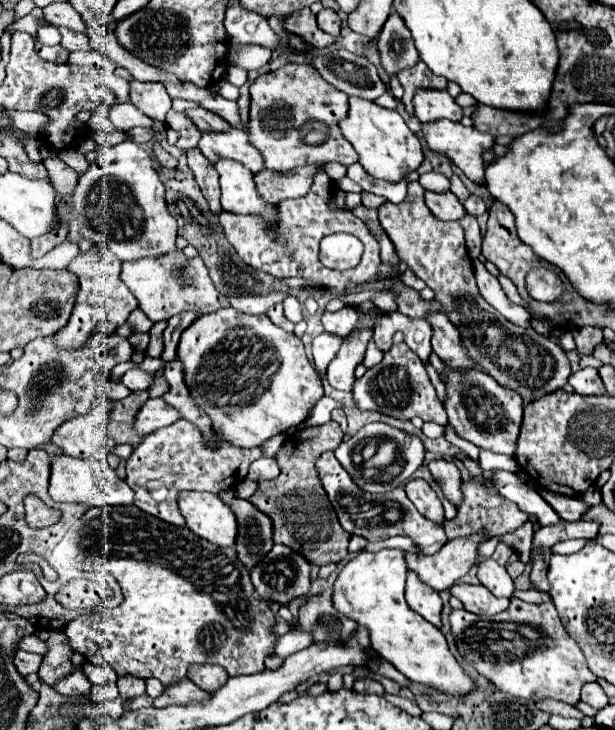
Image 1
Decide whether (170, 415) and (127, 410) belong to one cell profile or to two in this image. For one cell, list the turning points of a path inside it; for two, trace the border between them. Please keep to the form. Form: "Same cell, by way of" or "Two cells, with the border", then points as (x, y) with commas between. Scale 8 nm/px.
Two cells, with the border (144, 435), (139, 434), (134, 429), (134, 421), (141, 406), (150, 398)

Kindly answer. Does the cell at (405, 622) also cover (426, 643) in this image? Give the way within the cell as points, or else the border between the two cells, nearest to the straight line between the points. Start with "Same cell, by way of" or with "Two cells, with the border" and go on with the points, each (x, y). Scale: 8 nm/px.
Same cell, by way of (411, 628)

